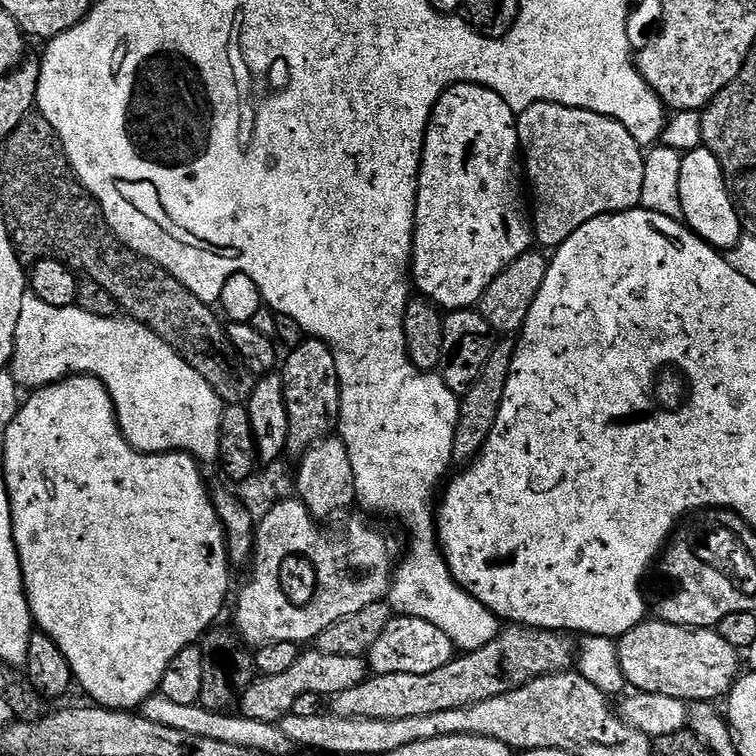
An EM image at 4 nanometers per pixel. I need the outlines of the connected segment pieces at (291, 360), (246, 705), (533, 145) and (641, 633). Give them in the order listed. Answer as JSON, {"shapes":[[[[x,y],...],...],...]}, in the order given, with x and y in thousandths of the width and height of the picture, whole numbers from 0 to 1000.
{"shapes":[[[[403,447],[397,456],[380,467],[381,478],[374,478],[373,496],[378,542],[384,553],[384,574],[380,597],[401,601],[426,581],[438,578],[442,558],[450,554],[452,516],[444,468],[430,450]]],[[[417,860],[398,861],[394,876],[384,881],[384,886],[361,894],[344,894],[333,906],[321,911],[315,926],[316,946],[336,950],[336,955],[357,955],[364,958],[385,943],[389,929],[399,918],[421,918],[425,923],[438,923],[452,918],[452,913],[463,913],[485,899],[489,885],[481,868],[463,865],[429,865]]],[[[712,135],[687,148],[683,171],[706,271],[710,324],[734,331],[780,288],[832,280],[845,271],[853,202],[823,161],[780,146]]],[[[857,817],[819,843],[817,856],[823,892],[840,914],[881,918],[906,929],[962,922],[981,889],[980,864],[939,831],[903,831]]]]}

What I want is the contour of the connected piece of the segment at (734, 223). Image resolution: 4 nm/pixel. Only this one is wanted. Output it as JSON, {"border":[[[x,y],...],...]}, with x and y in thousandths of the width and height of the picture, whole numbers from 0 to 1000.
{"border":[[[923,194],[903,202],[899,214],[899,274],[903,295],[909,296],[922,312],[930,315],[948,331],[972,329],[981,311],[979,303],[980,282],[968,263],[963,243],[958,239],[958,226],[952,208],[937,196]]]}

